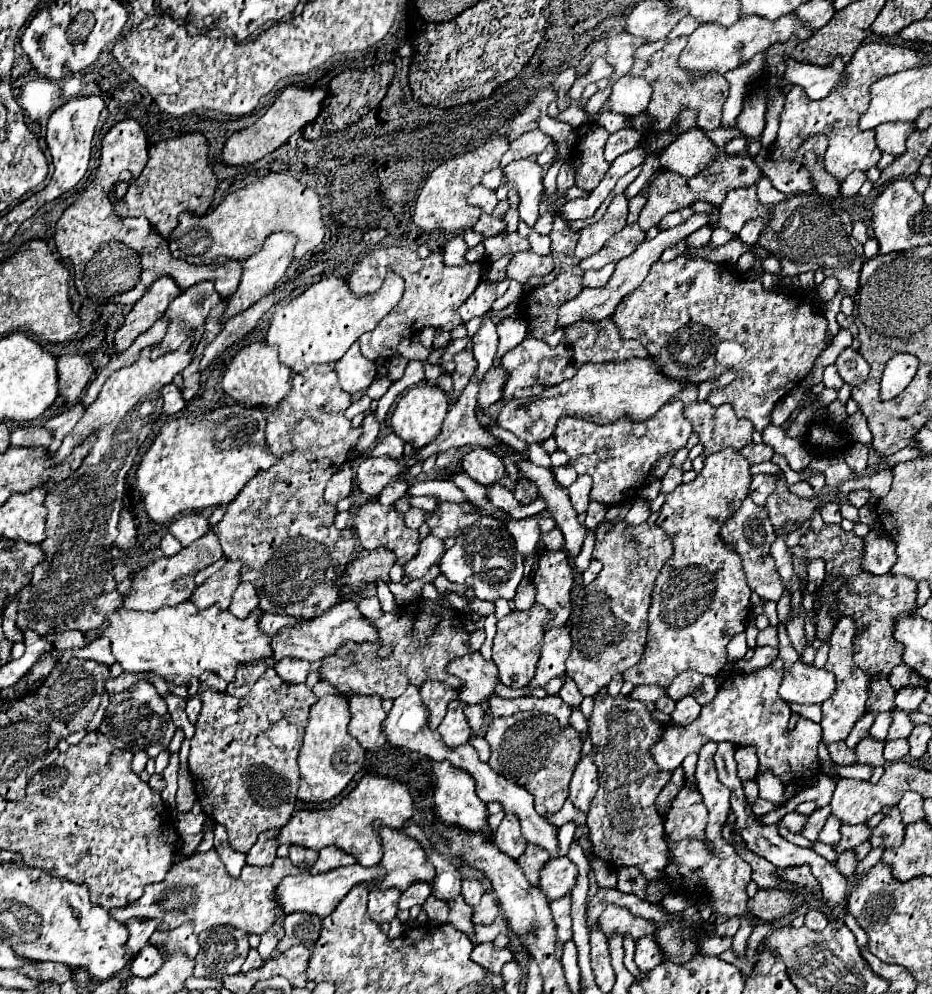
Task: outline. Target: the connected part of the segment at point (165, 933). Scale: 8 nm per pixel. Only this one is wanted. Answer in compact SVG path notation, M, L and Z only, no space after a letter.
M190 922L174 928L174 930L156 930L150 938L150 944L158 946L158 942L162 942L166 954L184 952L188 958L194 958L198 954L198 948L200 948L198 938L192 932Z

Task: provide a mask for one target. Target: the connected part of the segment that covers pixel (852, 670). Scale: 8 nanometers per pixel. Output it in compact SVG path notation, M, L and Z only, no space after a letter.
M842 616L838 624L834 626L834 632L830 636L830 654L826 662L826 670L830 670L836 676L836 692L822 702L822 738L824 744L836 742L836 740L846 740L850 730L854 728L856 720L866 712L866 700L870 698L870 674L866 674L860 666L854 664L854 640L856 640L856 624L854 618Z

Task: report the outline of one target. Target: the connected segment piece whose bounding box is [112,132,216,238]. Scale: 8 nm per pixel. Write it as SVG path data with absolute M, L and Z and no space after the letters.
M198 132L184 134L180 138L164 140L148 148L148 164L142 174L128 186L122 198L116 198L112 192L114 210L120 217L145 216L150 226L162 236L168 238L178 226L178 216L192 212L204 216L216 190L216 178L208 168L208 144L206 138Z

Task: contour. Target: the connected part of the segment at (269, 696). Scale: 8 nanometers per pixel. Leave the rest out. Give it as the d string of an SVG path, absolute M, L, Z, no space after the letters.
M268 668L262 678L258 678L250 692L242 698L204 688L202 710L196 720L196 732L192 736L188 770L196 788L198 802L204 814L226 828L228 844L238 852L248 852L256 842L260 832L282 828L296 806L298 790L298 746L302 744L302 734L306 728L306 718L310 706L316 702L314 694L306 684L288 684L284 682L274 668Z

